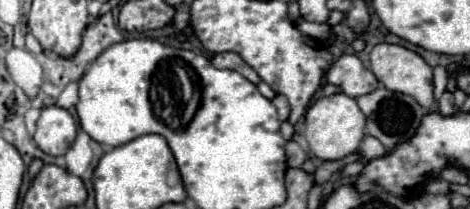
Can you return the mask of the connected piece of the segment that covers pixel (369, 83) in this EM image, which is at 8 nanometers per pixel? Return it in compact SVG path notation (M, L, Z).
M343 54L339 60L335 60L327 74L327 82L341 86L343 92L351 98L369 94L379 86L375 74L367 70L355 54Z

